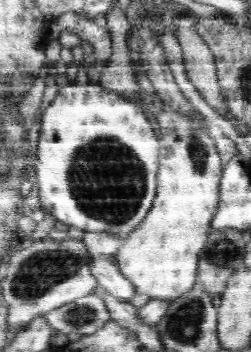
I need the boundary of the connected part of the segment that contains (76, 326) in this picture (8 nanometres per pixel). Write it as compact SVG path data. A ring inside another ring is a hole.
M92 294L48 311L44 320L57 334L91 336L111 322L112 318L105 301Z

